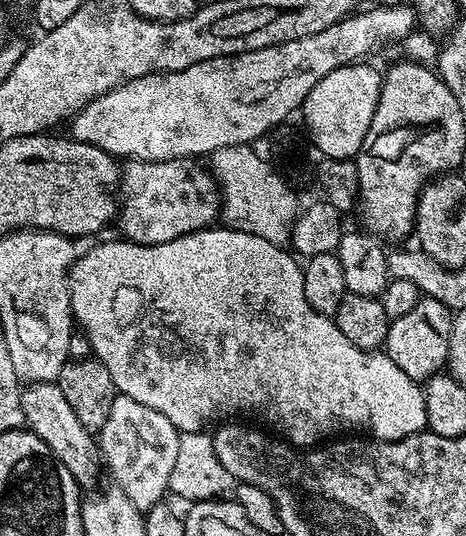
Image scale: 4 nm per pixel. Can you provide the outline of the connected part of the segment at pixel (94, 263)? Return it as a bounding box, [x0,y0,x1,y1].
[68,226,427,450]

